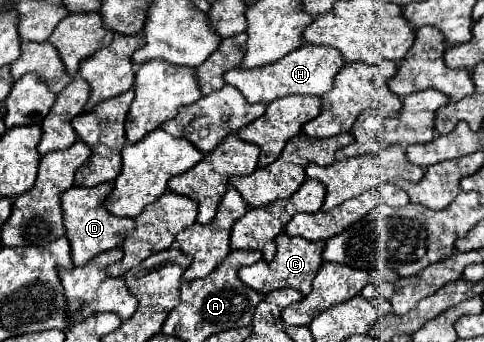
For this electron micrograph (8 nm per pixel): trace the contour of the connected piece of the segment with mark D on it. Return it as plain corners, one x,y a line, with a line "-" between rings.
101,183
95,187
71,187
67,193
61,193
61,211
63,211
63,225
65,237
71,245
71,259
73,265
85,265
95,255
119,247
123,237
133,231
133,219
129,217
115,217
103,207
103,199
113,189
113,183

